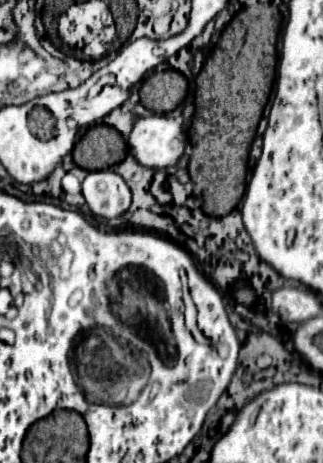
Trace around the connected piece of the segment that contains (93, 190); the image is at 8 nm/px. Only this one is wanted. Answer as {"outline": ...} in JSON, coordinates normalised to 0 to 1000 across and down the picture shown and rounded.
{"outline":[[[347,363],[272,371],[254,393],[254,419],[285,454],[310,471],[378,467],[402,449],[402,406],[372,376]]]}

